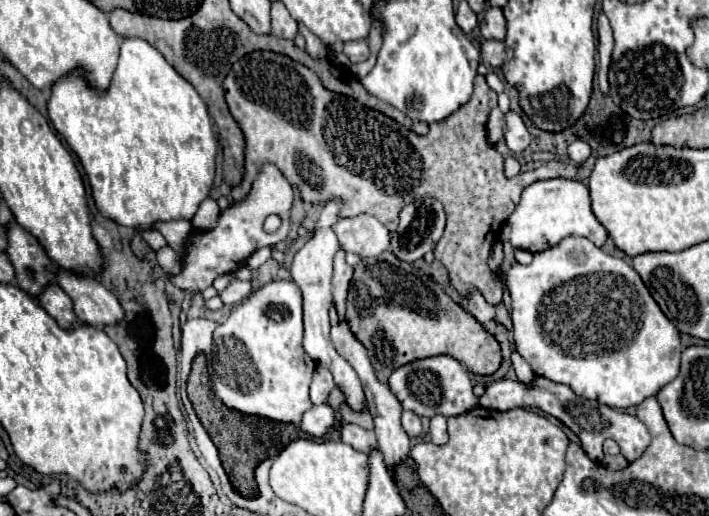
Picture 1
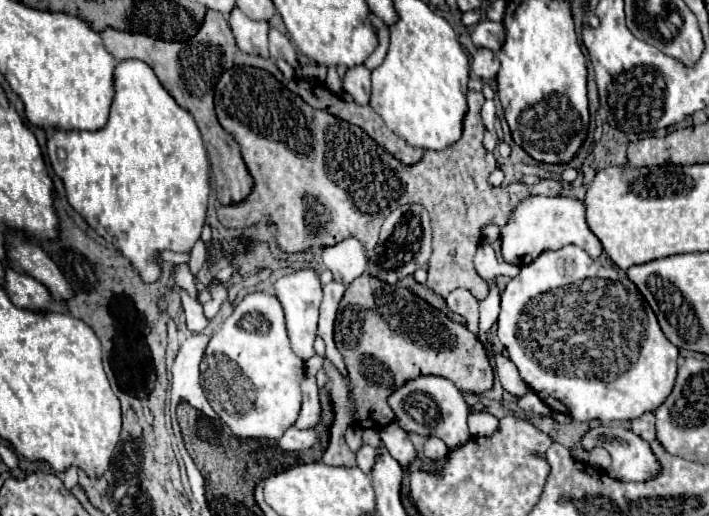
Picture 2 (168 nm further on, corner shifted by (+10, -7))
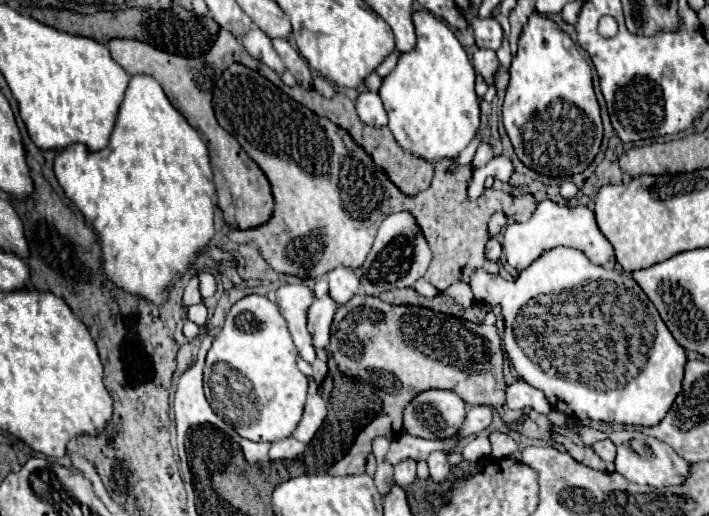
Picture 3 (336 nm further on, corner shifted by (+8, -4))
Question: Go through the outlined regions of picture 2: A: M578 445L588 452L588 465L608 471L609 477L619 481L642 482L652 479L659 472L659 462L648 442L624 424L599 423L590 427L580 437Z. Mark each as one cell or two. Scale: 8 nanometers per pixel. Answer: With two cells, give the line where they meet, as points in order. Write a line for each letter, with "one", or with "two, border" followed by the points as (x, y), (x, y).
A: two, border (588, 452), (594, 446), (601, 446), (610, 455), (608, 470)

